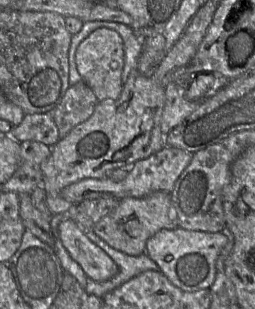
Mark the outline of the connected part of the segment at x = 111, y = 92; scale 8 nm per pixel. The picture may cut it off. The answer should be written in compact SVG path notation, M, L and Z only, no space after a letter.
M100 27L91 32L77 47L75 62L82 80L93 90L99 101L119 98L123 86L124 44L115 30Z

